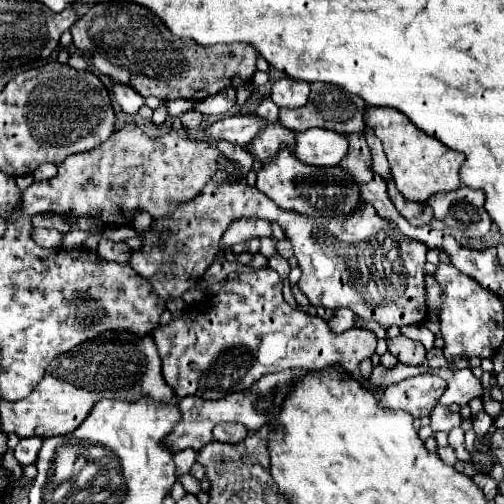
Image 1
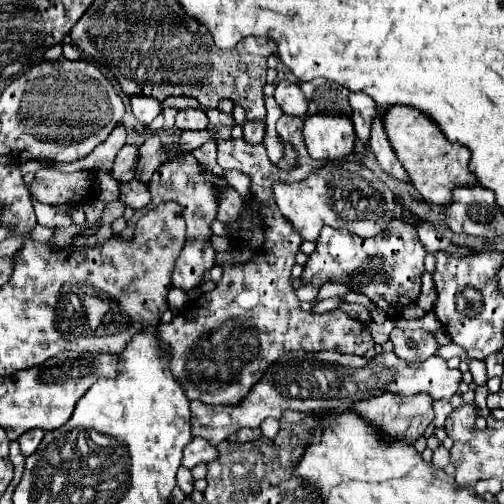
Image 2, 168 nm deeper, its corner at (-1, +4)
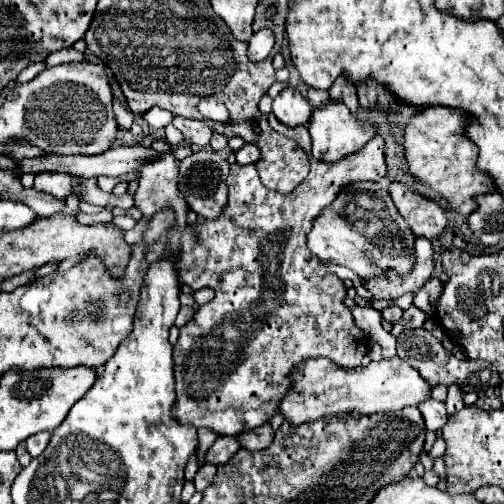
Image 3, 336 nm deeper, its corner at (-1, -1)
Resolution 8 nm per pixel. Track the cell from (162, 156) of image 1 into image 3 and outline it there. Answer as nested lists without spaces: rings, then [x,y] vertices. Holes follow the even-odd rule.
[[[40,172],[40,174],[36,174],[34,190],[48,192],[48,194],[64,200],[68,194],[72,194],[72,178],[68,174],[60,174],[60,172]]]

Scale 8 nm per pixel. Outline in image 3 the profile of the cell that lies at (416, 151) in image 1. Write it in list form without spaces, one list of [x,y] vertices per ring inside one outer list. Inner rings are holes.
[[[432,106],[416,112],[404,128],[404,156],[408,172],[418,182],[436,190],[450,204],[450,208],[462,216],[468,216],[476,208],[474,196],[496,190],[490,176],[476,168],[478,148],[464,136],[466,122],[464,112]]]

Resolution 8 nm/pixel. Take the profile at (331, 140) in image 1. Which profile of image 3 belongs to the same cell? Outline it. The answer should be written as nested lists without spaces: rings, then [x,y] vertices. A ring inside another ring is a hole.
[[[332,102],[332,106],[324,106],[320,110],[314,110],[308,130],[312,136],[312,156],[322,162],[338,162],[344,156],[360,150],[368,140],[374,138],[374,128],[370,122],[352,118],[350,110],[346,106],[336,104],[336,102]]]

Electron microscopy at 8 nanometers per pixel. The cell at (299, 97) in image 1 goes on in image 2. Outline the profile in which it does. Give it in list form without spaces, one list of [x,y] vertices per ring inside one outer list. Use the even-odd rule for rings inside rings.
[[[280,81],[276,85],[274,91],[274,99],[280,105],[280,109],[286,115],[296,115],[296,117],[304,117],[308,111],[308,101],[300,89],[300,85],[296,83],[288,83],[288,81]]]

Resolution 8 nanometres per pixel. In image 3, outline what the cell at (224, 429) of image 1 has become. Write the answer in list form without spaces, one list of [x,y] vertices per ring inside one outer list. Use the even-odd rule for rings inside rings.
[[[262,424],[260,428],[252,428],[248,432],[236,434],[236,438],[238,438],[240,446],[246,450],[262,450],[262,448],[268,448],[272,444],[274,430],[270,428],[270,424]]]

